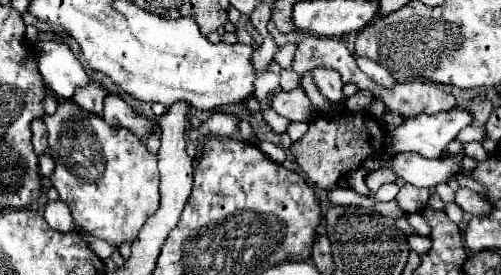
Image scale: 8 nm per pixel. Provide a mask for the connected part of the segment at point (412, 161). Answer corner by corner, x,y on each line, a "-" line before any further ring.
399,153
395,159
391,159
391,167
395,169
397,177
405,179
407,183
431,189
455,177
461,171
463,157
463,153
457,153
447,159
427,159
415,153

